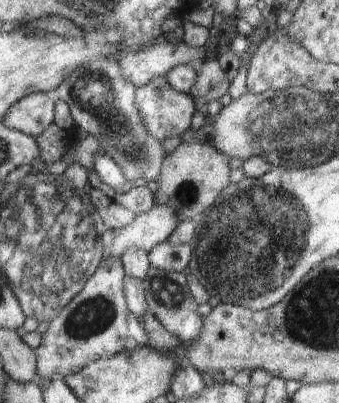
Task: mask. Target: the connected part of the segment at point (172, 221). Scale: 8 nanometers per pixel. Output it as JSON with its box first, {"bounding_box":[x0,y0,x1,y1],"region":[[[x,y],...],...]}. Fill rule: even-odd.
{"bounding_box":[103,204,179,259],"region":[[[156,204],[146,214],[136,216],[134,221],[120,230],[107,230],[103,235],[103,255],[111,256],[114,254],[118,259],[128,249],[138,249],[148,254],[156,245],[167,241],[168,237],[176,230],[179,225],[179,216],[176,208],[169,204]]]}

